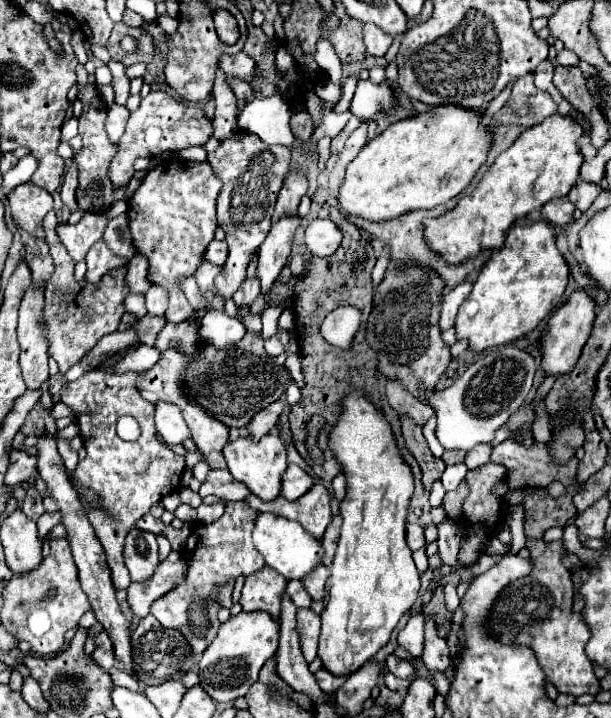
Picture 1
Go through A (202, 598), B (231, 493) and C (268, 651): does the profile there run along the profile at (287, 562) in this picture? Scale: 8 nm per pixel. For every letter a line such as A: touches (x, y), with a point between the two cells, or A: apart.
A: touches (252, 541)
B: apart
C: apart

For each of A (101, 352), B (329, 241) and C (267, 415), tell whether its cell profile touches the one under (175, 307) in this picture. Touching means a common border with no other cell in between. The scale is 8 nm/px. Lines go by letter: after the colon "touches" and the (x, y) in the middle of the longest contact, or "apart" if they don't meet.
A: apart
B: apart
C: apart

